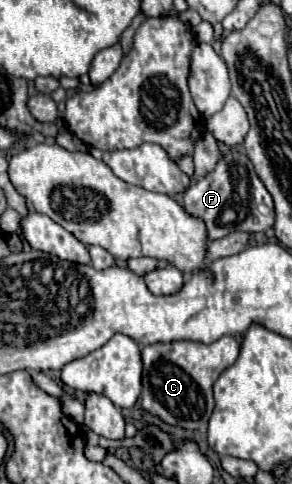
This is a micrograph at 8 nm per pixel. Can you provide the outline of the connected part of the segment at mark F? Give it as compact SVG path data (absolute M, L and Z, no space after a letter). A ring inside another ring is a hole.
M226 152L224 158L216 164L216 170L207 178L192 183L183 193L184 210L204 220L208 228L208 240L218 240L230 232L264 232L274 224L274 202L262 180L256 176L254 166L246 154ZM236 194L236 202L232 202Z

